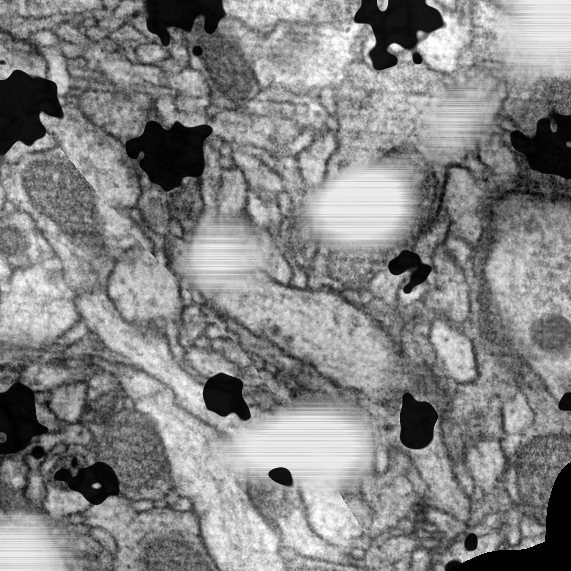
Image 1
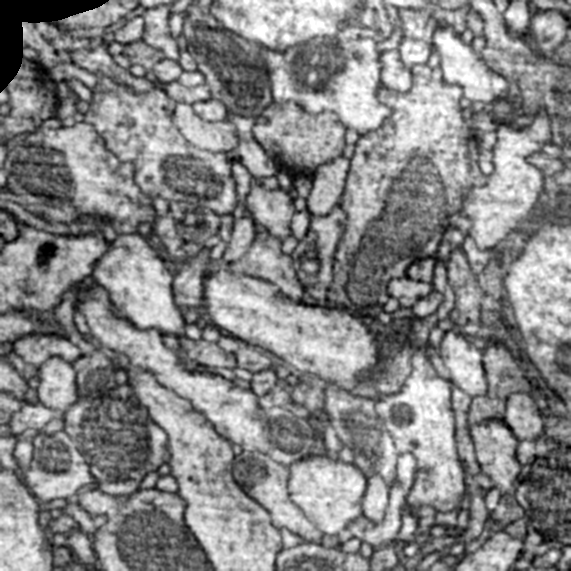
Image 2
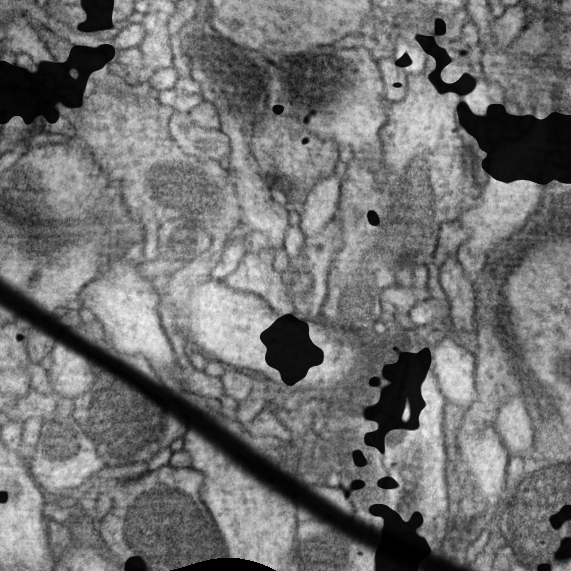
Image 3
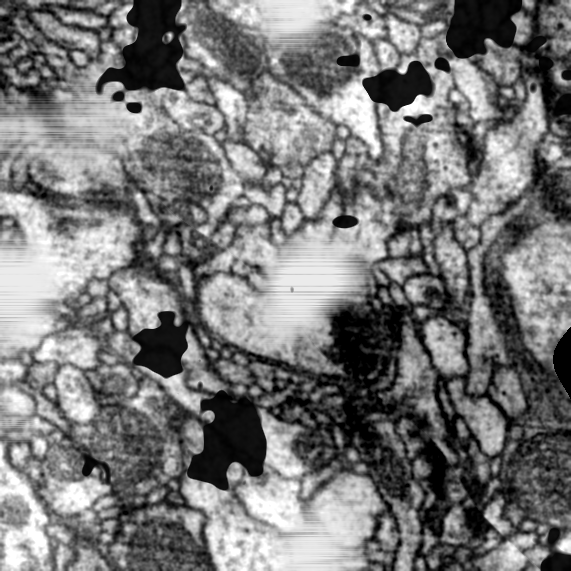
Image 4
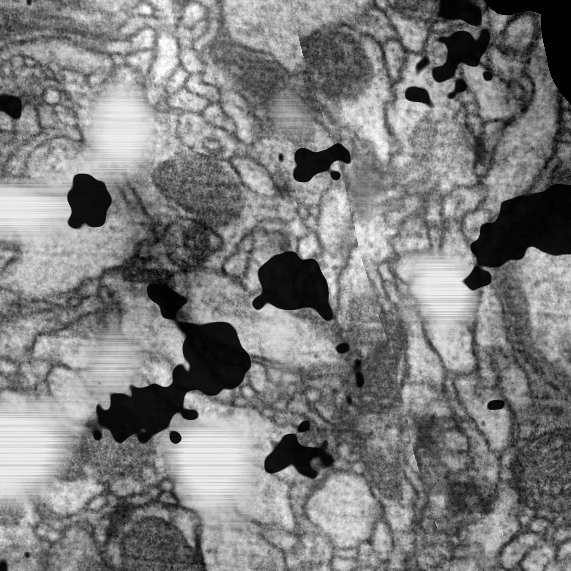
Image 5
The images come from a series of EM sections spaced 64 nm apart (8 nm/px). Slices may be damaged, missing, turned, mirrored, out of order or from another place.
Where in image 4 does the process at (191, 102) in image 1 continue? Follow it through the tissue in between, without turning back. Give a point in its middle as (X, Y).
(198, 89)

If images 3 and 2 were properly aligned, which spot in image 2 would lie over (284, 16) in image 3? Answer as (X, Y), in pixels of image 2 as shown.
(289, 7)

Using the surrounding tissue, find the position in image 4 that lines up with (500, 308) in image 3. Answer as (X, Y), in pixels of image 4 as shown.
(493, 287)

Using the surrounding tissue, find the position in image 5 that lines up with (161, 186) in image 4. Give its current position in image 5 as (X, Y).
(177, 212)

